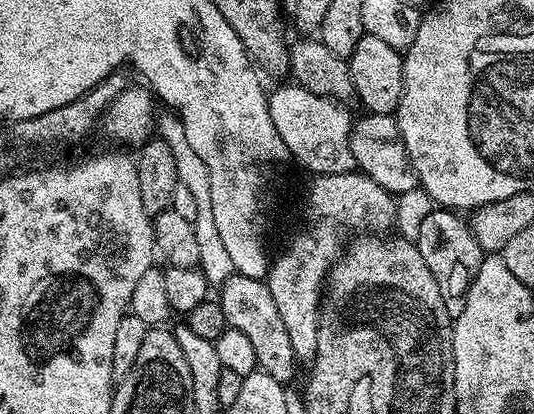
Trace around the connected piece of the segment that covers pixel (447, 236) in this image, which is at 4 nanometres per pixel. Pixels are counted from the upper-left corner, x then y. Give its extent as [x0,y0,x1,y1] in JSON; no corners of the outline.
[415,209,483,320]

